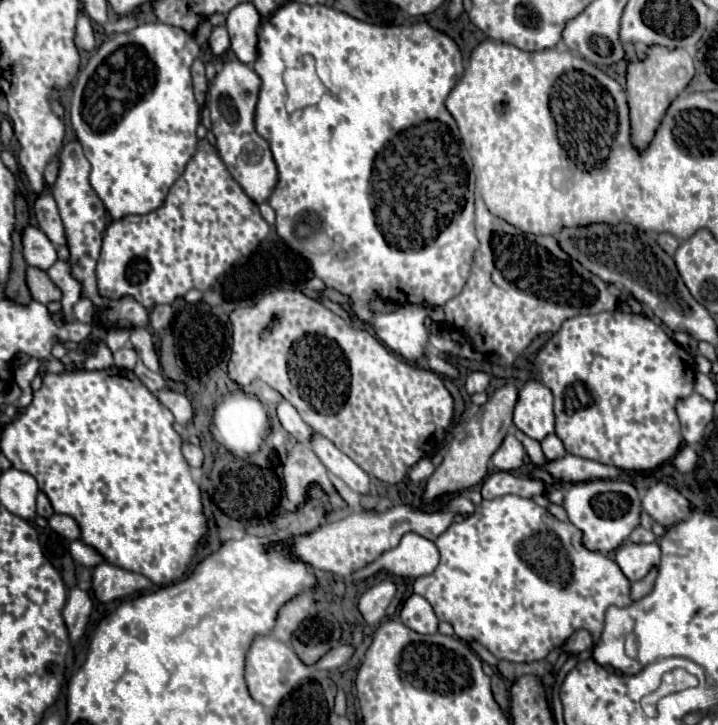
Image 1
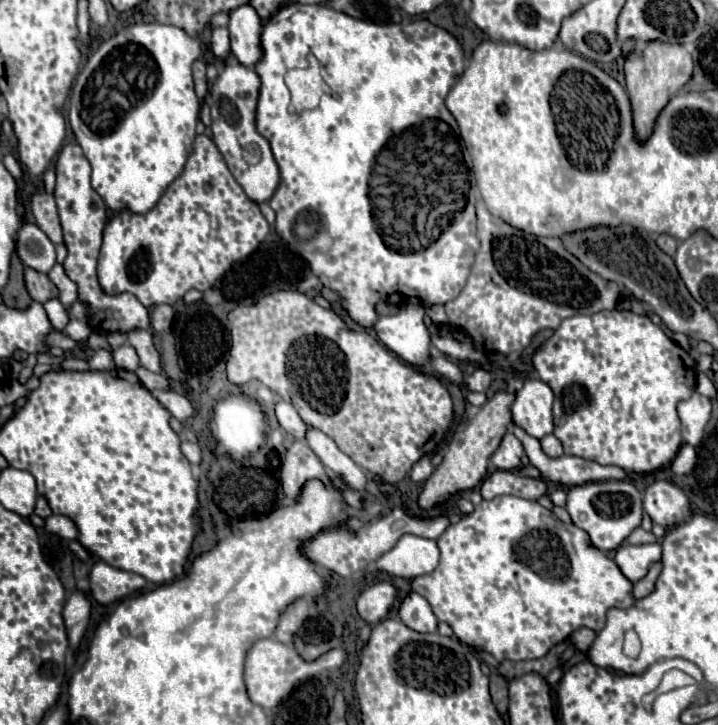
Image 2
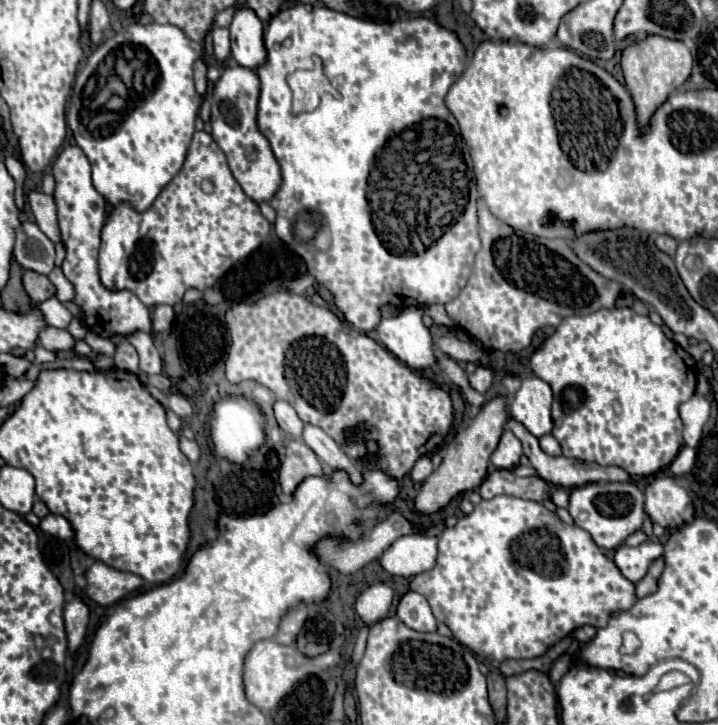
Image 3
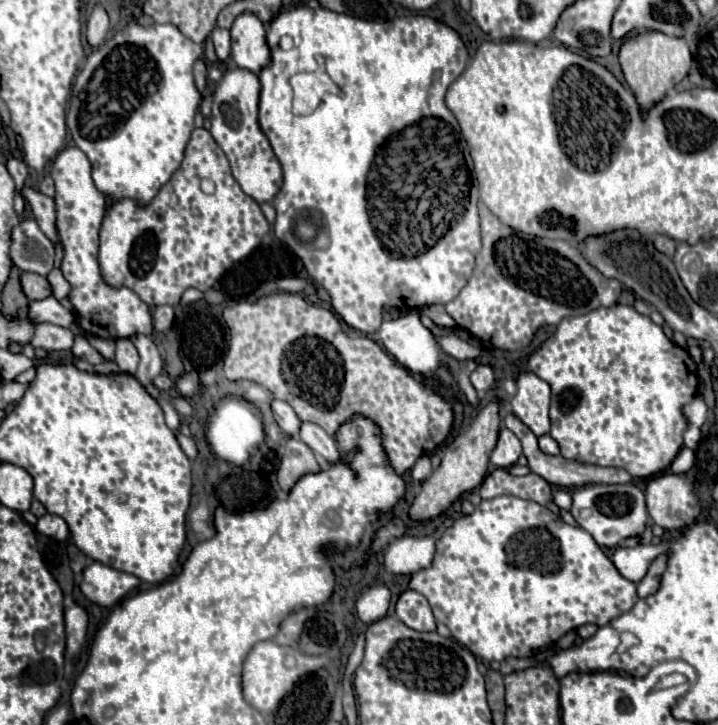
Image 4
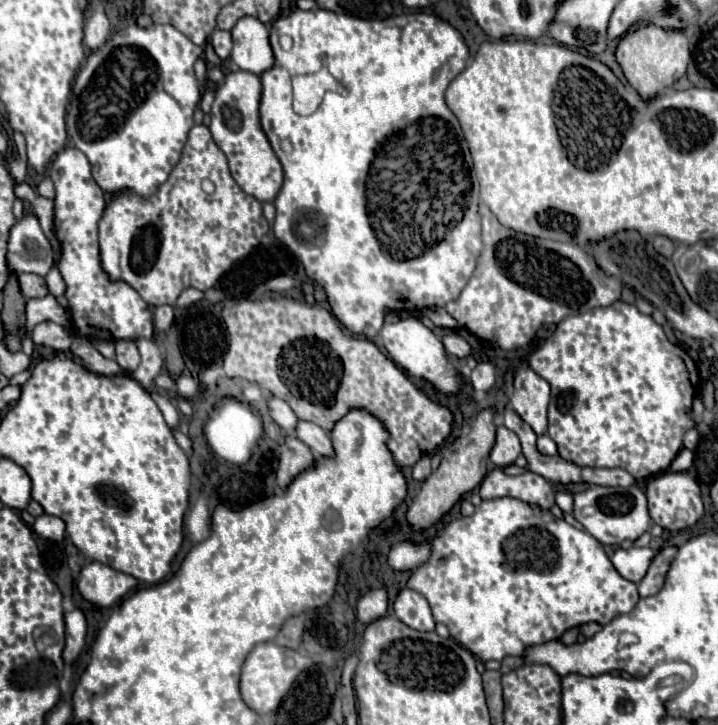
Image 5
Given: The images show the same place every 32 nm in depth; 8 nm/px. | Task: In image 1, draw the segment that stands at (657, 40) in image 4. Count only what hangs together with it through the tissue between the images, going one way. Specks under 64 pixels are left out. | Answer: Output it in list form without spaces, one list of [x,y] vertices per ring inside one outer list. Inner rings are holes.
[[[648,46],[644,60],[634,60],[626,68],[626,94],[630,104],[630,124],[632,124],[632,144],[636,148],[646,148],[660,126],[660,120],[668,104],[686,88],[694,76],[692,56],[684,48]]]

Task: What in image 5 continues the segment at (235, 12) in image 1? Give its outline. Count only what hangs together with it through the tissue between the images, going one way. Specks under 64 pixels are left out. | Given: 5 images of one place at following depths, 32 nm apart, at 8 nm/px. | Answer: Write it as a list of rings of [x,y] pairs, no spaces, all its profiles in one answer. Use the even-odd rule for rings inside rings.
[[[244,16],[236,22],[232,30],[234,48],[230,54],[230,60],[246,72],[262,74],[274,66],[274,52],[268,38],[268,28],[252,18]]]

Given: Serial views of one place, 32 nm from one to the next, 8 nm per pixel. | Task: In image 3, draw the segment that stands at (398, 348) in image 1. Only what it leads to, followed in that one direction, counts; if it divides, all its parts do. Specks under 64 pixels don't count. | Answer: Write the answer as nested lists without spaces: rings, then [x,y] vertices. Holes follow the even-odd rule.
[[[410,306],[394,318],[384,318],[376,332],[386,350],[408,368],[426,370],[436,366],[434,340],[430,330],[422,324],[420,308]]]

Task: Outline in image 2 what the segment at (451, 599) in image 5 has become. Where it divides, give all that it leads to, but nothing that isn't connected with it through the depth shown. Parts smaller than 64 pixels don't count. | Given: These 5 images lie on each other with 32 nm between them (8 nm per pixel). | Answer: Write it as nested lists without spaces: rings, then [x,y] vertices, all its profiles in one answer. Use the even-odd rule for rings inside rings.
[[[496,496],[496,498],[492,498],[492,500],[482,500],[482,502],[474,508],[472,514],[462,516],[460,522],[448,526],[448,528],[442,532],[442,536],[438,538],[438,548],[440,548],[440,562],[438,562],[438,566],[436,566],[432,572],[428,572],[428,574],[416,576],[416,578],[412,580],[412,590],[418,592],[420,596],[424,596],[424,598],[430,602],[430,606],[432,606],[436,618],[438,618],[440,622],[446,622],[446,624],[454,630],[456,638],[458,638],[462,644],[466,644],[466,646],[470,646],[470,648],[474,648],[474,650],[488,652],[488,654],[492,654],[498,662],[502,662],[502,660],[506,660],[506,658],[508,658],[508,660],[534,660],[534,658],[542,658],[554,644],[560,644],[560,642],[566,640],[574,630],[578,630],[578,628],[582,628],[582,626],[592,628],[592,630],[596,630],[596,632],[598,632],[600,628],[604,628],[604,624],[606,624],[606,612],[608,612],[610,608],[630,608],[630,606],[636,602],[634,596],[632,596],[632,582],[620,572],[620,568],[616,566],[614,560],[610,560],[610,558],[604,556],[596,546],[592,546],[592,542],[590,542],[590,538],[588,538],[588,534],[586,534],[584,530],[580,530],[580,528],[574,526],[574,524],[564,524],[564,522],[560,522],[560,520],[554,516],[554,512],[546,510],[544,506],[540,506],[540,504],[534,502],[534,500],[524,500],[524,498],[518,498],[518,496]]]

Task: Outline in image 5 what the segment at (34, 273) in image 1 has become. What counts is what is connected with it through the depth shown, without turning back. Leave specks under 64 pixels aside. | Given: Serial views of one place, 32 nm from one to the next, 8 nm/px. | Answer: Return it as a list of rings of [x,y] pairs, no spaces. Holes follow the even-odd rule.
[[[20,274],[18,284],[20,284],[20,292],[24,298],[40,298],[48,294],[44,278],[36,274]]]

